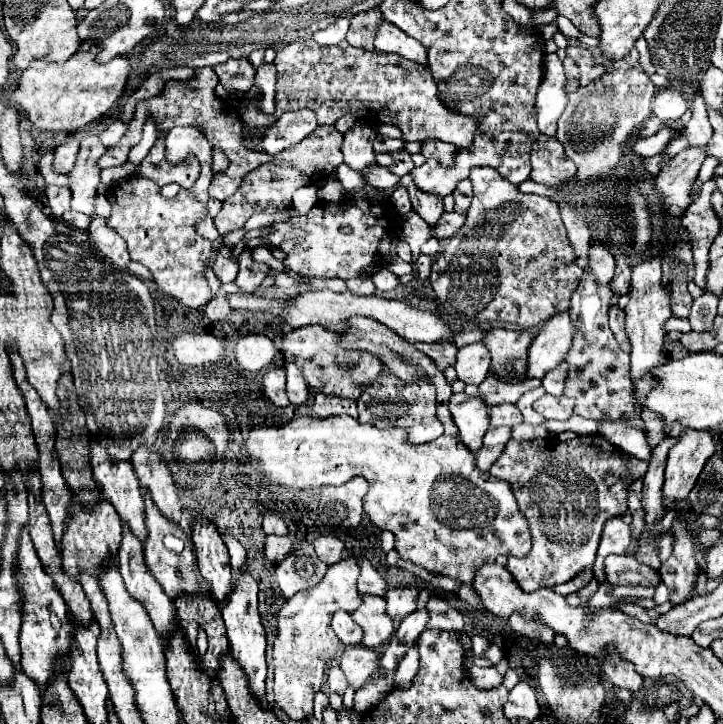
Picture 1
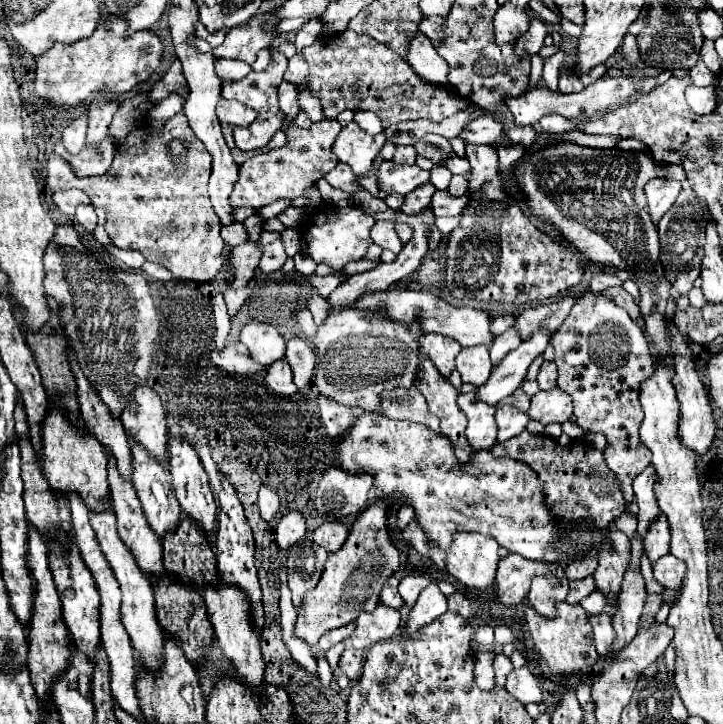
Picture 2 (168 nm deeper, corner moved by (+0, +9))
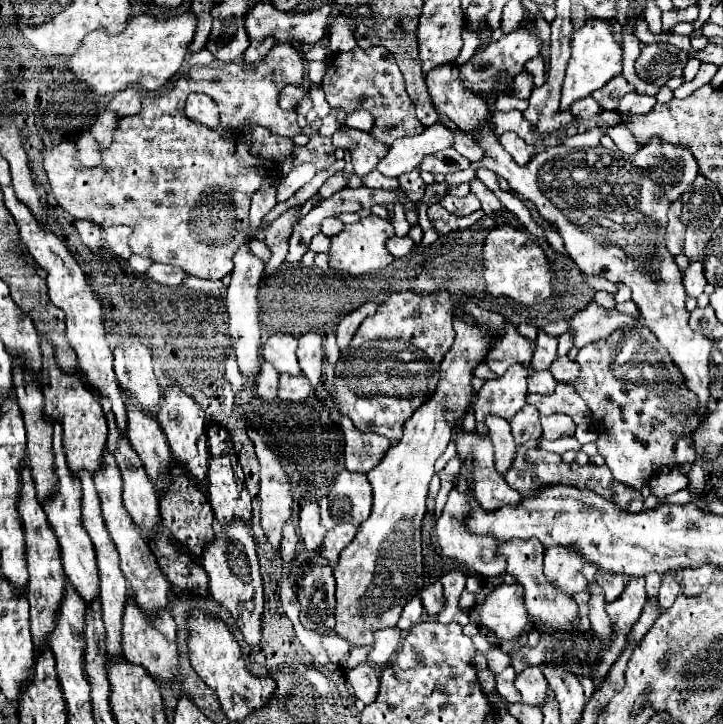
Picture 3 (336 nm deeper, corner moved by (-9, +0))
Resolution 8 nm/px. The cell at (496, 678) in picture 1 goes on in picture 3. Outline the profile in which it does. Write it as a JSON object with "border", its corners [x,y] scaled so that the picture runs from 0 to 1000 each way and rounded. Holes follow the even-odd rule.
{"border":[[[704,920],[698,923],[685,939],[687,939],[687,956],[693,959],[693,964],[698,964],[701,970],[721,970],[721,959],[715,959],[710,939],[712,939],[712,925]]]}

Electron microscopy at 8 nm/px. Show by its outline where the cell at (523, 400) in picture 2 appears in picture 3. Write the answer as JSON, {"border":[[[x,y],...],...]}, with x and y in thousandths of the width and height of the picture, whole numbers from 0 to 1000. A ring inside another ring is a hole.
{"border":[[[773,530],[765,544],[732,544],[729,555],[737,558],[748,572],[784,572],[795,586],[815,586],[815,561],[809,561],[806,550],[787,533]]]}

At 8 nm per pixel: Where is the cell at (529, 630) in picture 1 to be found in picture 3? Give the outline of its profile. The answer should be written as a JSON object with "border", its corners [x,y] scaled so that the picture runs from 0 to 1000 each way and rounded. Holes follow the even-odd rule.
{"border":[[[765,754],[765,760],[754,762],[754,796],[787,820],[812,812],[812,801],[804,793],[806,779],[809,771],[793,754]]]}

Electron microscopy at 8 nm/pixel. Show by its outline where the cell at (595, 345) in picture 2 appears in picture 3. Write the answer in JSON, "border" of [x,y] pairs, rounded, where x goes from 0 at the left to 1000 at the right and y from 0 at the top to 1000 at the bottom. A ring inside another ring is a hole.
{"border":[[[889,448],[853,456],[840,470],[826,470],[806,478],[798,489],[798,500],[804,506],[804,517],[787,530],[817,564],[826,591],[828,627],[837,633],[853,663],[887,677],[889,666],[895,666],[914,644],[961,638],[961,622],[956,619],[959,597],[970,586],[970,577],[964,577],[964,547],[950,539],[947,522],[942,522],[936,506],[931,508],[925,486],[909,472],[909,467],[903,467],[900,456],[895,456]]]}

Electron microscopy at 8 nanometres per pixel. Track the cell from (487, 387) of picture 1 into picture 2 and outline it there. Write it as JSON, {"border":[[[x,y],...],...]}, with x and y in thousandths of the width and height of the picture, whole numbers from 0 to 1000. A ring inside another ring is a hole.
{"border":[[[703,454],[700,460],[689,463],[683,471],[680,471],[680,479],[678,479],[678,496],[680,496],[680,504],[686,507],[708,482],[714,482],[714,477],[719,477],[722,468],[714,463],[711,454]]]}

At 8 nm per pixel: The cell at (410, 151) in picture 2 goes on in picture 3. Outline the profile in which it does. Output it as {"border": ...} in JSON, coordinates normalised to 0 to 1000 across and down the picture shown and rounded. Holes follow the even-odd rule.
{"border":[[[568,235],[566,240],[557,240],[557,243],[552,246],[552,257],[555,257],[555,262],[560,265],[560,271],[563,271],[568,279],[580,282],[580,279],[585,276],[588,251],[582,249],[580,235]]]}

